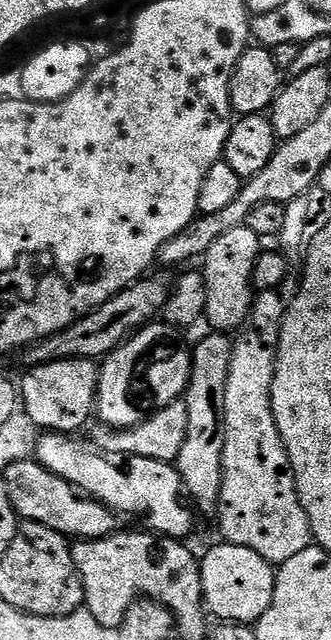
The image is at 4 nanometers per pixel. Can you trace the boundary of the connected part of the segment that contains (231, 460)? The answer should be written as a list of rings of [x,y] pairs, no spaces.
[[[279,290],[261,291],[253,298],[252,314],[239,334],[235,336],[232,345],[232,360],[230,361],[230,373],[226,381],[226,405],[224,406],[224,448],[222,449],[224,480],[222,481],[222,489],[220,490],[220,506],[218,508],[220,531],[224,534],[221,535],[223,542],[233,543],[246,549],[254,549],[254,553],[258,553],[258,557],[262,557],[273,565],[290,561],[290,557],[295,557],[296,554],[302,553],[302,549],[311,547],[314,543],[312,526],[300,504],[300,498],[296,492],[296,478],[292,475],[292,466],[288,460],[288,454],[284,448],[282,437],[278,433],[278,425],[274,421],[274,413],[272,412],[272,382],[274,381],[274,373],[276,372],[276,346],[280,343],[280,328],[277,325],[284,319],[284,312],[286,310],[286,299],[283,299],[280,294],[281,292]]]

